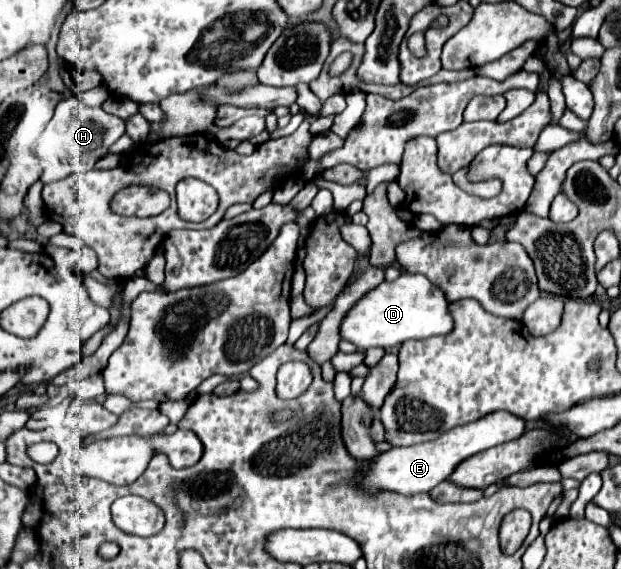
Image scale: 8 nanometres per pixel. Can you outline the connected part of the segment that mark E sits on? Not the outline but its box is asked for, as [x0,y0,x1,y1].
[365,412,525,496]

